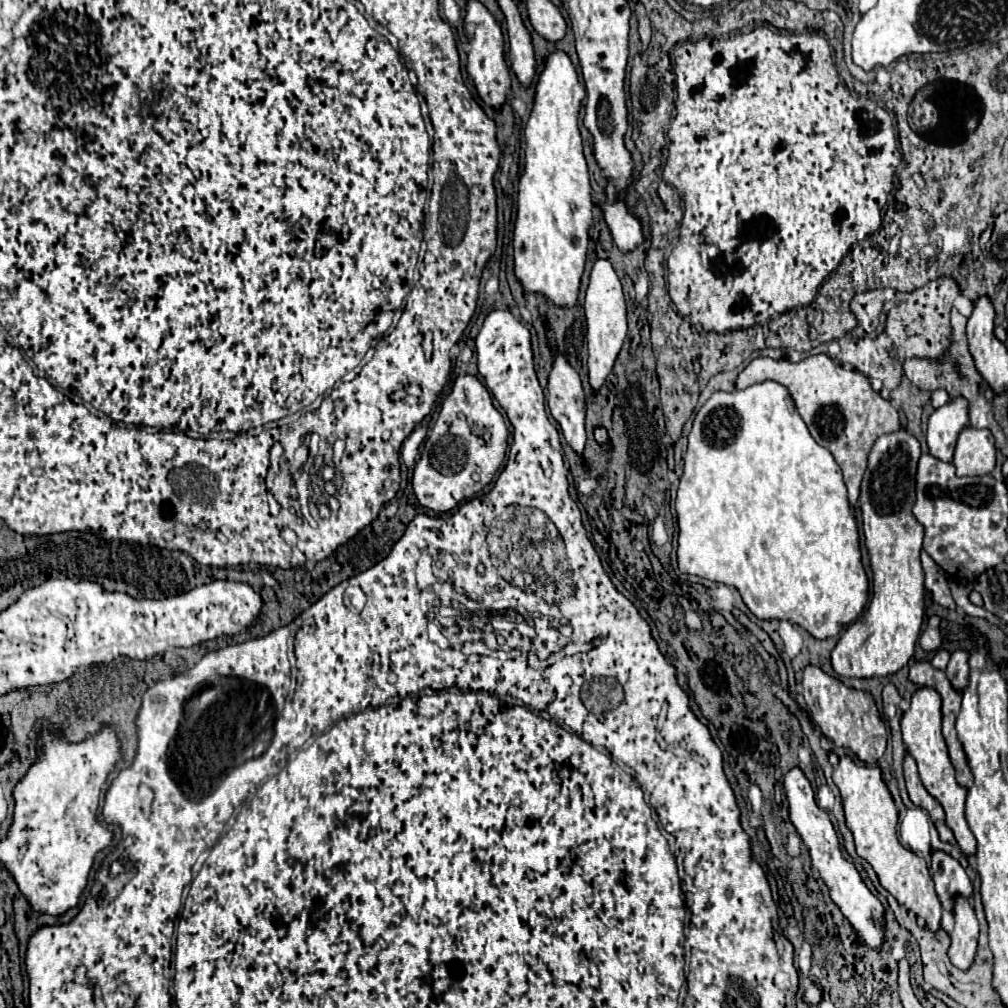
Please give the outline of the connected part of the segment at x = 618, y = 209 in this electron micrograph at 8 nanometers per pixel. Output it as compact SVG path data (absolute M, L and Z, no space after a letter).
M623 200L605 204L605 220L619 250L631 252L637 248L637 244L643 242L641 222L627 210Z

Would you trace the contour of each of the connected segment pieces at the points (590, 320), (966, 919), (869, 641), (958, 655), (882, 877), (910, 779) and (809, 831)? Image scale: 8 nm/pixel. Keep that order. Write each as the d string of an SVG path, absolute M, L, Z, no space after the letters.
M597 260L591 272L587 296L585 296L585 316L587 316L587 344L589 344L589 384L593 392L605 384L615 358L623 346L627 334L627 318L625 318L625 298L621 292L621 282L609 260Z
M955 896L953 916L955 916L955 930L951 932L951 944L947 954L953 966L967 970L975 960L979 924L969 900L963 896Z
M905 428L881 434L869 452L859 506L863 512L865 542L871 556L873 600L863 616L847 626L845 634L831 652L831 664L841 676L889 676L901 670L915 652L925 608L925 576L919 560L925 528L911 512L915 504L915 474L919 456L919 440Z
M955 650L951 654L951 660L949 660L947 670L945 670L951 686L957 692L961 692L967 686L967 678L969 678L969 664L967 664L967 660L969 660L969 652L967 650Z
M843 756L833 770L833 782L841 792L847 828L855 836L857 854L873 866L881 886L889 894L893 894L901 906L907 906L917 916L921 916L929 930L939 930L941 902L935 892L933 878L925 860L919 858L915 852L903 848L897 838L897 806L881 778L881 768L857 764L851 756Z
M907 754L905 756L905 762L903 762L903 770L905 770L905 782L907 782L907 790L909 790L909 798L915 806L921 806L929 812L937 832L939 832L939 838L945 840L945 842L951 842L951 844L957 844L955 838L953 838L953 832L951 828L947 828L945 824L945 814L943 814L943 806L925 790L925 786L921 784L921 778L919 778L919 772L917 772L917 764L915 760Z
M791 768L785 774L785 794L787 794L787 802L789 802L791 822L797 828L801 840L805 842L805 846L811 854L812 866L817 868L825 886L829 888L831 900L837 904L837 908L847 918L847 922L853 926L853 930L857 934L857 942L871 946L871 948L879 948L883 944L883 932L885 932L885 908L877 900L877 896L873 896L871 890L865 886L855 864L851 864L843 858L833 824L831 824L827 812L815 804L815 794L811 788L811 782L807 780L807 776L803 774L801 768Z

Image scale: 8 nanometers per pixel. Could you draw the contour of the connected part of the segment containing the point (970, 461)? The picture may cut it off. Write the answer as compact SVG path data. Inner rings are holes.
M963 428L957 440L953 464L959 476L983 476L995 468L995 440L989 430Z

